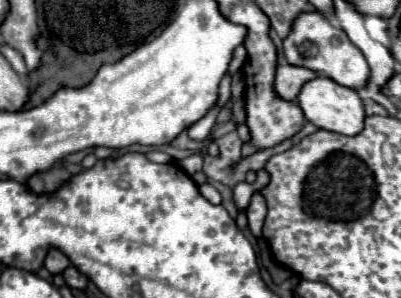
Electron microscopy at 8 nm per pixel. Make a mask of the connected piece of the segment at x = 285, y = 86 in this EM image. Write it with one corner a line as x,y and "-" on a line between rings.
283,64
275,72
275,82
273,82
275,94
279,98
283,98
283,100
295,100
295,96
301,90
301,86
305,82
309,82
311,78
315,78
315,76
317,74
315,72
309,72
307,68
297,68
297,66

